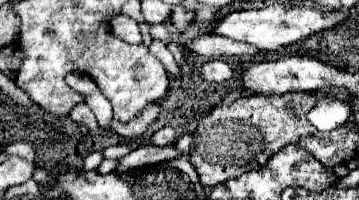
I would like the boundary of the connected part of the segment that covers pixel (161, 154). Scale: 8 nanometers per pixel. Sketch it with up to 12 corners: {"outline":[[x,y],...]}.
{"outline":[[145,145],[121,157],[115,173],[177,159],[179,151]]}

